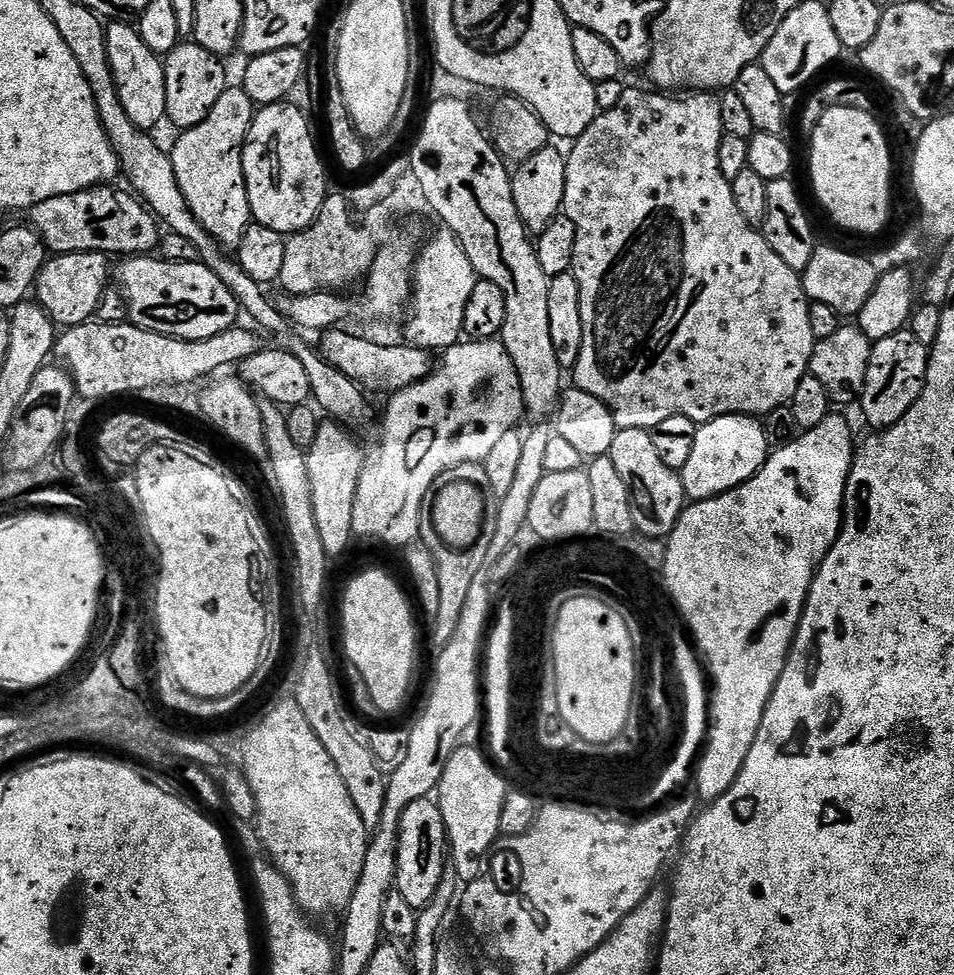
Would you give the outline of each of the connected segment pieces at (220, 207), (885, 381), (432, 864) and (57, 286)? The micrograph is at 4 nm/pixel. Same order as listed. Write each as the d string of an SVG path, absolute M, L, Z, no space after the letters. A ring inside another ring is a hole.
M229 86L222 98L214 102L214 110L210 110L198 126L181 131L171 154L178 186L194 218L228 250L239 249L245 230L253 223L242 170L244 143L253 115L252 99L244 93L243 87Z
M910 330L873 343L870 366L866 368L866 386L858 401L858 408L864 411L864 420L872 430L894 427L918 402L928 377L929 359L930 349L922 346Z
M432 798L410 803L401 818L394 888L415 910L427 907L434 898L438 884L442 882L446 857L449 852L448 831L444 825L439 803Z
M61 252L45 259L44 269L36 276L34 296L46 309L53 324L61 329L73 328L79 324L89 323L95 317L102 302L102 294L110 287L108 260L109 257L103 252Z

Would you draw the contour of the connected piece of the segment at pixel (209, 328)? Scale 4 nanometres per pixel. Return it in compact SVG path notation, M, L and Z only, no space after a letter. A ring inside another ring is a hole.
M152 254L125 259L119 287L128 306L128 320L140 328L179 340L205 340L237 327L242 309L226 282L201 263L166 261Z

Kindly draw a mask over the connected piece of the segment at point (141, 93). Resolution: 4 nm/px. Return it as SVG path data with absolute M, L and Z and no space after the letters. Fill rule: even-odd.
M112 22L107 25L108 57L114 74L114 82L118 86L118 94L122 98L122 106L126 114L130 114L130 122L134 126L149 130L163 116L166 116L166 78L164 77L164 61L142 42L139 31L124 22Z

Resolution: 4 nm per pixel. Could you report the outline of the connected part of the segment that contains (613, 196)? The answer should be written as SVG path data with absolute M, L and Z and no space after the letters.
M625 87L622 102L618 102L618 106L613 108L603 109L597 115L595 122L571 145L572 153L569 151L566 156L568 165L566 166L566 190L564 191L562 212L563 215L570 218L570 222L574 222L574 230L576 231L571 273L578 282L580 305L582 306L582 354L578 354L578 362L574 369L574 375L576 375L575 387L586 390L586 394L594 394L594 398L598 398L607 406L614 414L617 429L647 428L651 430L658 426L658 422L666 422L666 418L674 418L675 416L690 418L697 426L709 424L710 421L723 416L763 418L774 409L785 407L791 401L794 390L798 390L798 382L802 382L802 378L809 375L808 363L817 340L814 338L813 332L810 331L810 310L808 309L810 301L808 295L804 292L804 281L801 273L790 270L790 266L786 266L786 262L782 262L782 258L778 258L778 254L774 254L774 250L766 242L763 231L752 228L750 222L746 222L746 218L742 218L742 214L734 202L731 183L726 178L722 178L722 170L718 166L718 146L724 137L720 96L710 92L692 92L691 94L681 95L684 97L679 100L676 97L679 95L676 94L665 94L660 90L651 91L643 92L640 88Z

